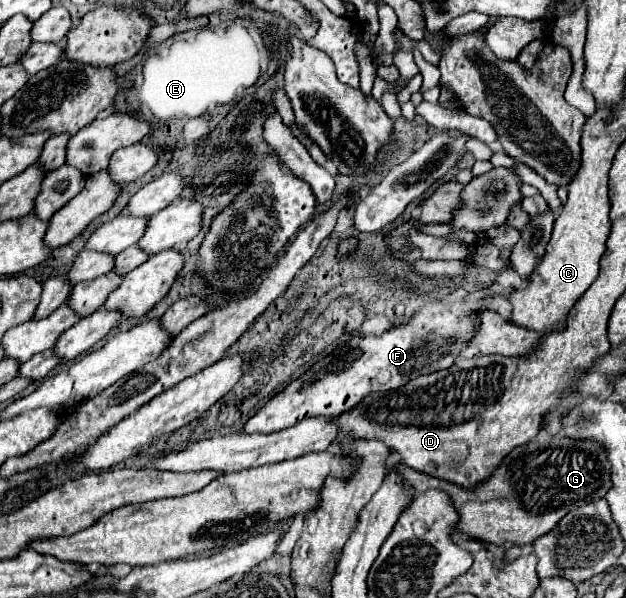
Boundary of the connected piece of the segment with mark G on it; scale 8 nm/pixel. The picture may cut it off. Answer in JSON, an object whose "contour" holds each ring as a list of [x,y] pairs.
{"contour":[[[538,434],[528,444],[514,448],[490,480],[470,492],[408,466],[402,466],[400,472],[416,494],[426,488],[442,488],[448,492],[460,514],[458,530],[498,546],[532,546],[534,540],[550,532],[566,512],[604,498],[610,490],[610,462],[606,460],[606,450],[598,442],[552,438],[548,434]]]}

